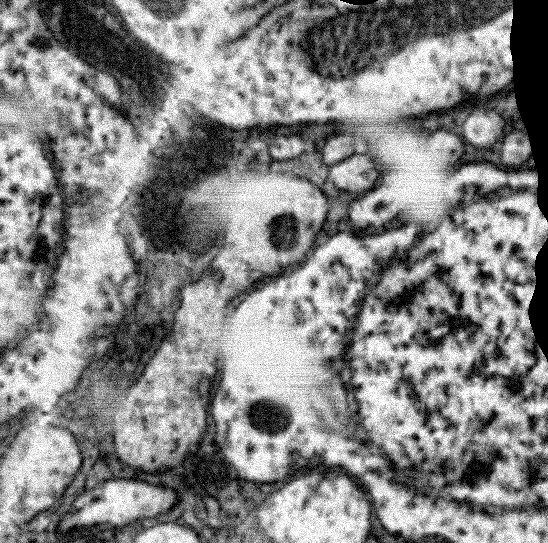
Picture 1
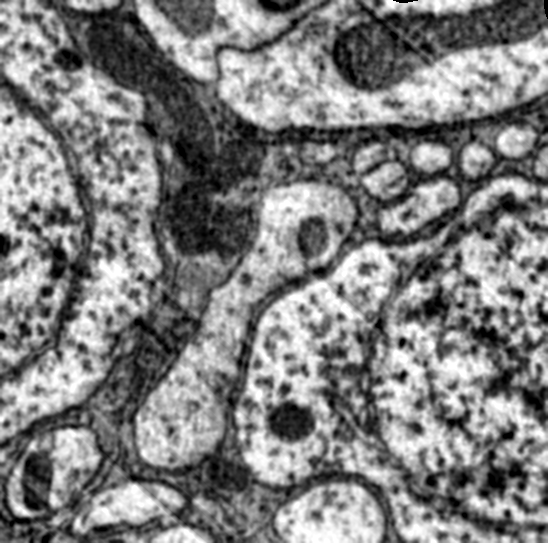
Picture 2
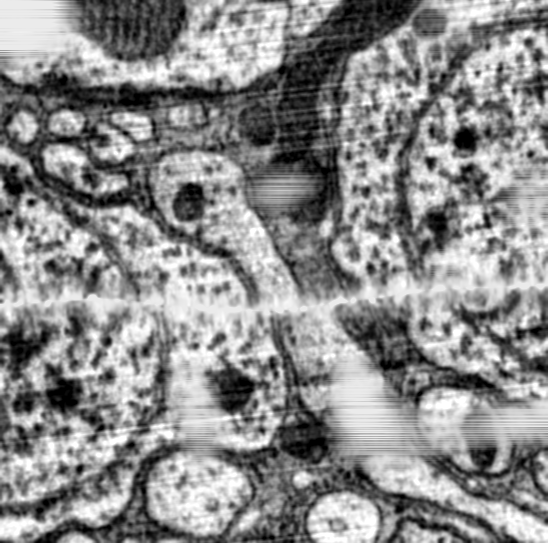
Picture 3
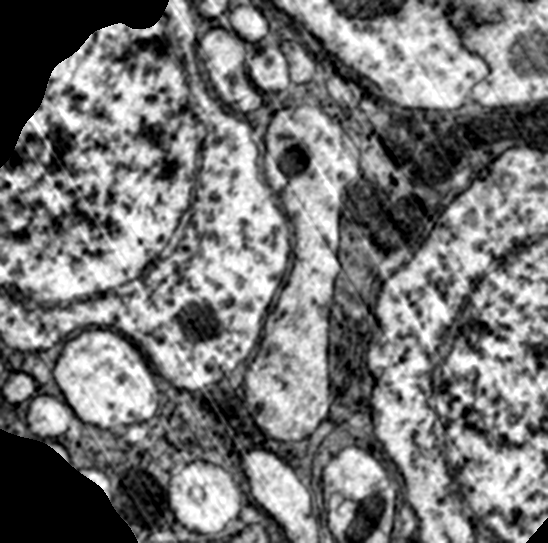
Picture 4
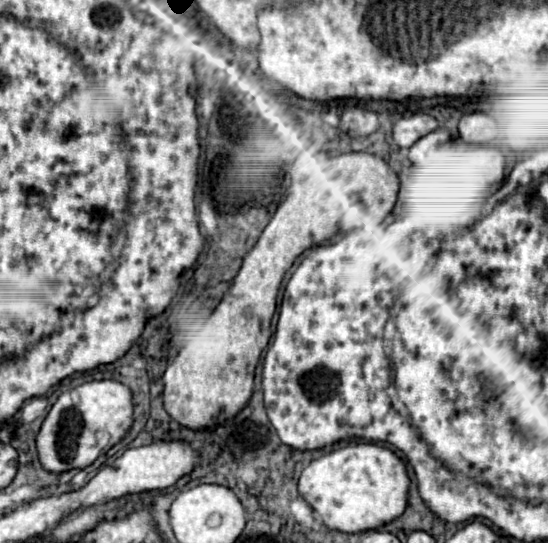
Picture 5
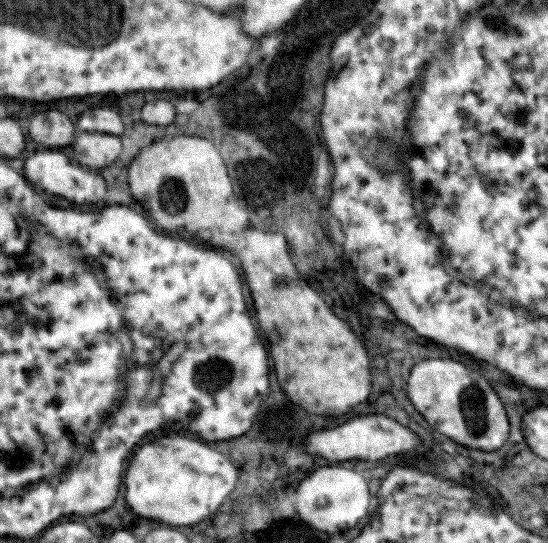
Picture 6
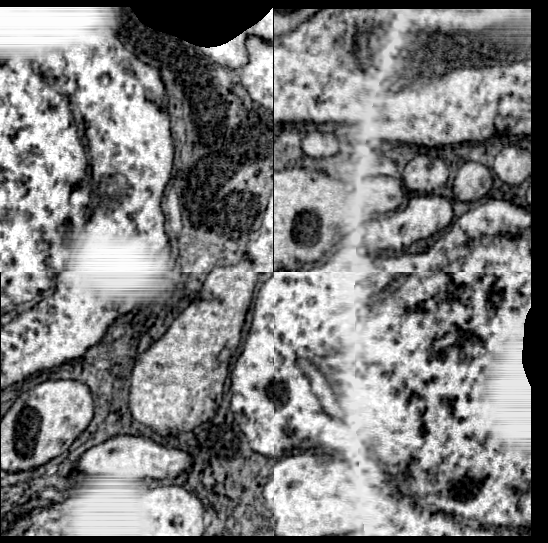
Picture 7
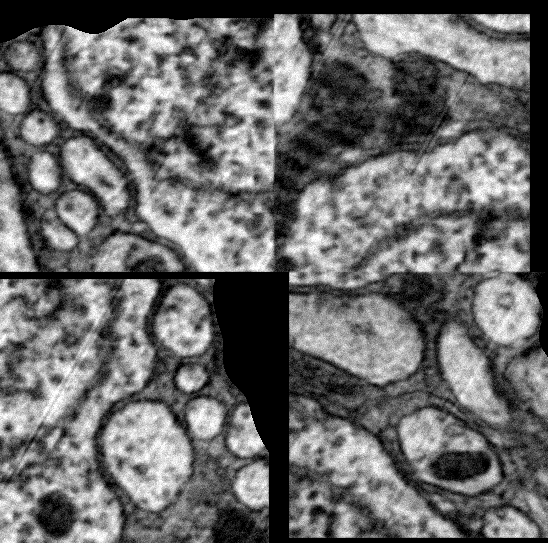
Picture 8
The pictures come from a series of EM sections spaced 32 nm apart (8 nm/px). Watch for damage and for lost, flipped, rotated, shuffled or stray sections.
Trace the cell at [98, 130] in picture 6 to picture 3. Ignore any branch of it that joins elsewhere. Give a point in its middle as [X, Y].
[137, 124]

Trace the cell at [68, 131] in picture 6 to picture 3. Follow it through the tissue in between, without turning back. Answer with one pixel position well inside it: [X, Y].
[65, 122]

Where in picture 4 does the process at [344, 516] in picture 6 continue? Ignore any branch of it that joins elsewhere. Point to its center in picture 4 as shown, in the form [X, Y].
[202, 498]

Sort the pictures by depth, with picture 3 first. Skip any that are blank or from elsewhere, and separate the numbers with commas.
3, 5, 4, 8, 2, 1, 7, 6

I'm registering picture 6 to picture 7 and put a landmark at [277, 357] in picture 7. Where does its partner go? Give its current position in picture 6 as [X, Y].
[203, 339]

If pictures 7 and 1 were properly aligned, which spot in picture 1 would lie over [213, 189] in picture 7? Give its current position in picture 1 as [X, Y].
[172, 208]

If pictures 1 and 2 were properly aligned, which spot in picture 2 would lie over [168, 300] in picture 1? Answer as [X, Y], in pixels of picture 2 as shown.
[194, 301]

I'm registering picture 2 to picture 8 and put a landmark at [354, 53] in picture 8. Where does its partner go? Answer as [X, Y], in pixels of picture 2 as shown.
[267, 174]

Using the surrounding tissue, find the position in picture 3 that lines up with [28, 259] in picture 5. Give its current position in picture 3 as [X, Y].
[507, 267]

